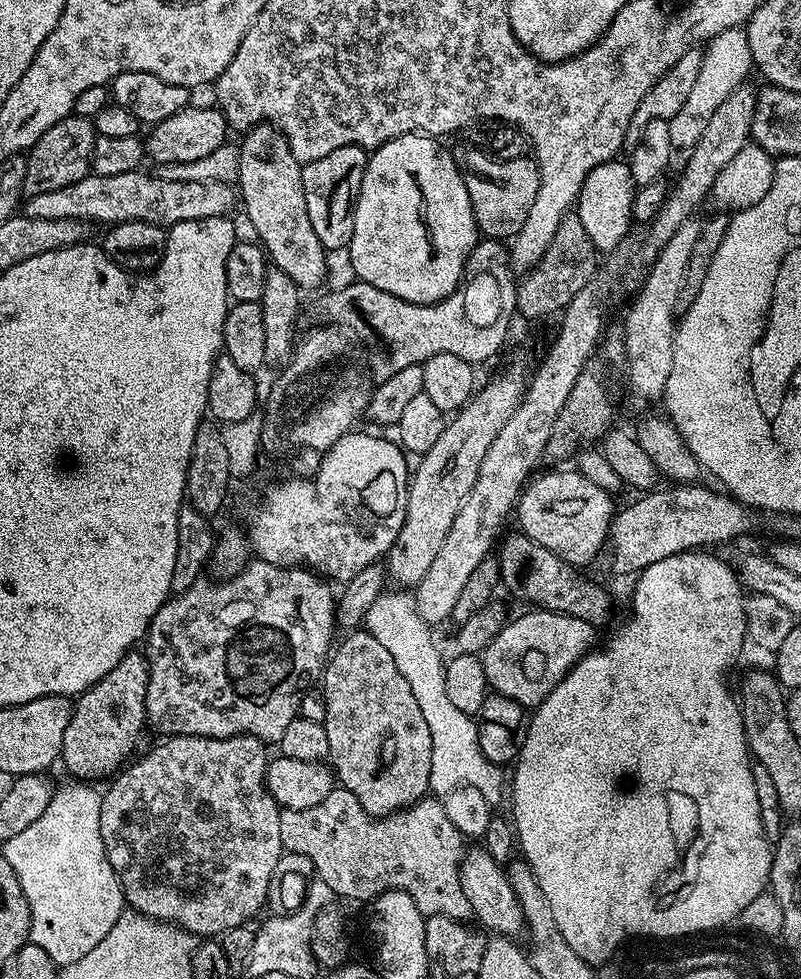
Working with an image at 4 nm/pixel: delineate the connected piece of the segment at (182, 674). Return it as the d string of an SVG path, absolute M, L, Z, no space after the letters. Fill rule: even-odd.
M259 558L249 559L241 572L237 572L237 574L232 575L228 579L221 579L219 582L215 579L212 580L207 580L207 578L195 580L185 592L175 593L175 595L169 598L168 601L161 606L158 610L158 614L154 614L154 618L150 622L148 635L146 637L146 645L148 644L148 652L146 651L146 659L148 662L148 685L146 686L146 708L144 710L144 715L147 723L151 725L151 727L153 724L158 731L164 732L160 734L171 734L172 736L204 736L208 740L228 740L231 736L256 736L258 739L264 741L265 745L279 745L282 734L286 734L286 726L290 726L290 722L294 722L296 717L300 715L300 698L302 693L313 687L312 680L319 681L321 679L324 665L330 655L330 647L334 642L334 639L332 640L332 631L337 631L338 628L338 621L336 618L336 610L338 607L337 601L334 599L334 596L332 600L331 590L324 585L327 583L325 583L317 573L311 570L305 570L304 568L280 568L276 564L268 564L265 560Z

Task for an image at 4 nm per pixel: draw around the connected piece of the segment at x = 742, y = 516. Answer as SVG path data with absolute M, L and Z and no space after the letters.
M697 483L664 486L641 495L613 515L607 547L612 548L612 572L616 576L639 574L654 562L679 552L704 550L708 544L720 544L735 536L744 536L752 528L753 509L723 491L711 492Z

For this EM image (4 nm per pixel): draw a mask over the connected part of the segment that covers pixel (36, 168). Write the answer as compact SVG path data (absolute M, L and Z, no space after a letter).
M75 114L62 118L62 122L54 122L38 142L28 149L26 159L26 182L24 196L47 194L49 190L62 190L74 182L90 175L92 167L92 151L96 145L96 125L89 117Z

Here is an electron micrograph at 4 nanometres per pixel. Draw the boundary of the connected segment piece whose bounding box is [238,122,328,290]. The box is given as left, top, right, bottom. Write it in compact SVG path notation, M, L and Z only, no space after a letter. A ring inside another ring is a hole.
M267 122L254 124L243 133L239 141L240 150L240 179L238 181L238 200L242 205L243 215L254 222L256 239L262 245L269 261L280 268L295 282L301 290L316 288L325 283L328 275L328 257L322 242L318 242L318 234L314 234L314 226L310 226L310 214L306 214L306 194L302 190L302 165L294 158L286 138Z

